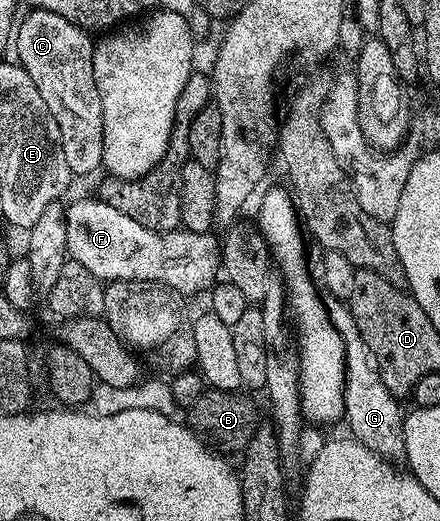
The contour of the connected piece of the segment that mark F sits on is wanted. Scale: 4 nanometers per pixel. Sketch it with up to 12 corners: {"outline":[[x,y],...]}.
{"outline":[[100,197],[65,207],[72,262],[178,296],[219,279],[219,239],[152,231]]}

